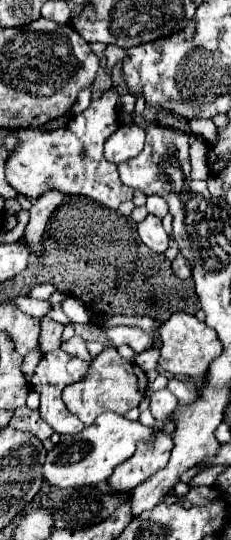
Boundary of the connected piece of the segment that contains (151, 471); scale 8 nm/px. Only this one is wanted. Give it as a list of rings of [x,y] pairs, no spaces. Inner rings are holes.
[[[157,431],[153,447],[145,447],[141,443],[137,453],[113,471],[113,475],[107,481],[111,491],[113,493],[129,493],[137,485],[141,485],[145,479],[155,475],[159,469],[163,469],[167,465],[171,447],[173,447],[171,437],[165,435],[163,431]]]

